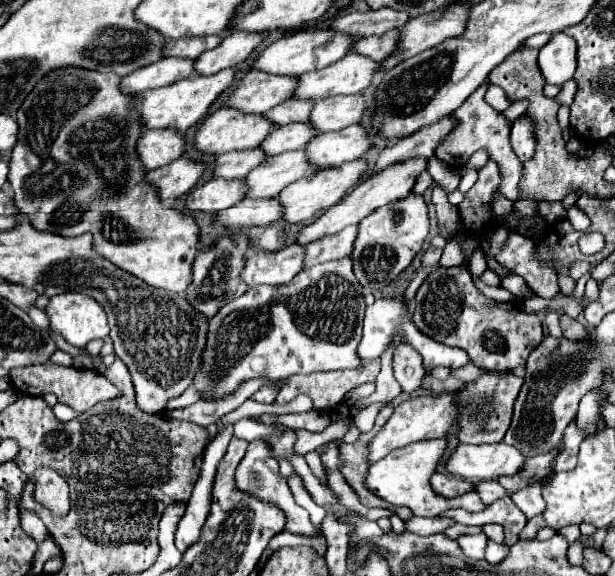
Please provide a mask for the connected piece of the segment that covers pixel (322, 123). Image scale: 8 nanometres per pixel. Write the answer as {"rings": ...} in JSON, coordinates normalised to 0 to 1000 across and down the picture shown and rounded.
{"rings":[[[587,161],[580,165],[558,165],[558,168],[535,168],[525,175],[512,175],[502,214],[515,231],[551,227],[564,217],[584,214],[593,193],[593,172]]]}

